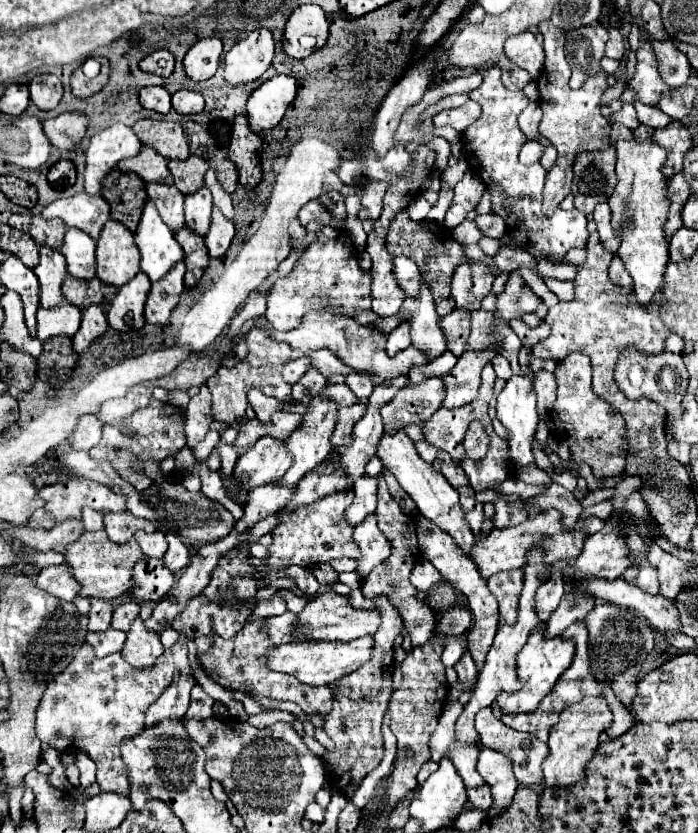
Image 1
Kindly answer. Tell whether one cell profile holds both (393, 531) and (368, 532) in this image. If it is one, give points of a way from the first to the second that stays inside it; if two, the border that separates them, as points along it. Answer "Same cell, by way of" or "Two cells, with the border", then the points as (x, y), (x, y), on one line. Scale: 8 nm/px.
Two cells, with the border (363, 580), (366, 580), (372, 569), (380, 565), (382, 561), (385, 561), (391, 553), (390, 542), (384, 537), (382, 531), (378, 529), (375, 514)

